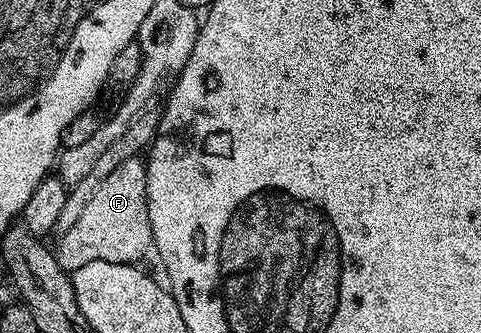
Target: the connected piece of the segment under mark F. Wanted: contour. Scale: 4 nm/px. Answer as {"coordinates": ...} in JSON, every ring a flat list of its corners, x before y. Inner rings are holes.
{"coordinates":[[139,156,129,158,97,186,85,210,58,237,59,245,53,251,59,265,68,274,81,270,88,262,117,262,135,264,153,248,149,206,147,205,147,165]]}

